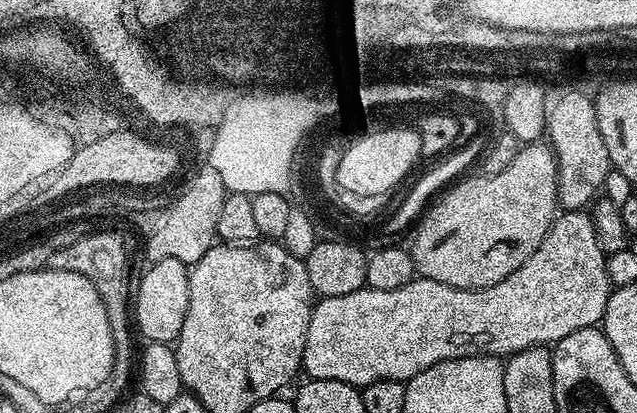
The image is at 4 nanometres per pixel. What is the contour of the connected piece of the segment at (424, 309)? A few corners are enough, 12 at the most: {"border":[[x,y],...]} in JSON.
{"border":[[586,210],[512,276],[319,297],[307,379],[407,383],[601,323]]}

